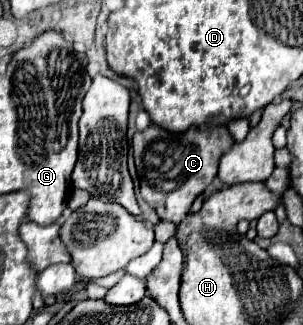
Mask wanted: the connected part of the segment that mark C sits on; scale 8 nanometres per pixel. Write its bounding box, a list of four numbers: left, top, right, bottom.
[133,124,235,224]

